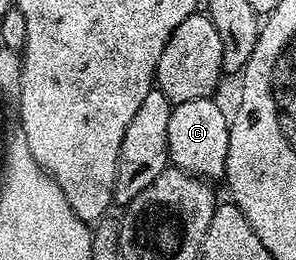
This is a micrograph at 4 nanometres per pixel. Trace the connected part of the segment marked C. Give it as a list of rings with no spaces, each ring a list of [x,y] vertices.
[[[193,98],[193,102],[181,102],[172,107],[169,114],[169,150],[170,163],[182,172],[191,172],[208,181],[222,177],[227,171],[229,154],[228,113],[223,113],[221,105],[215,98]]]

